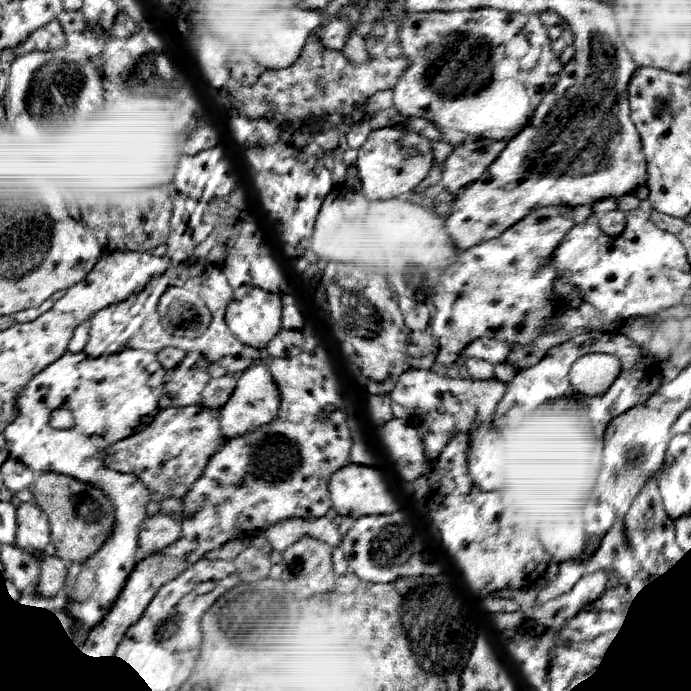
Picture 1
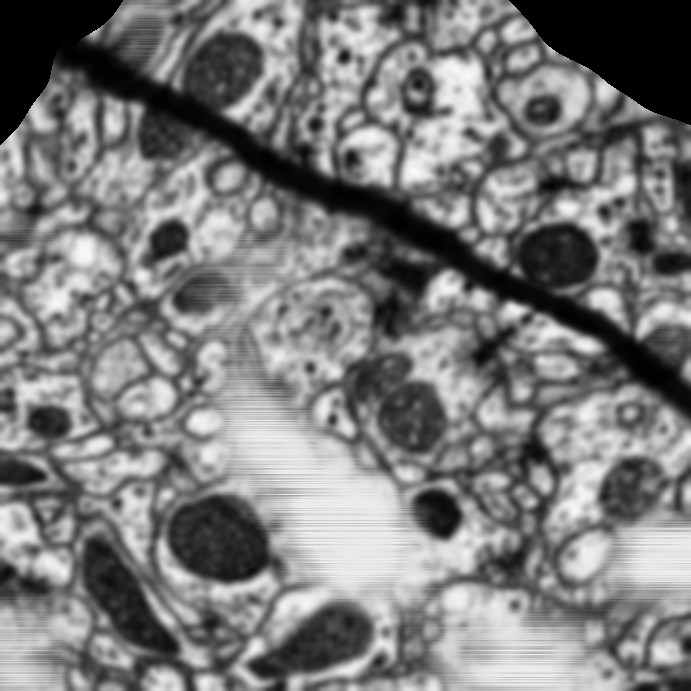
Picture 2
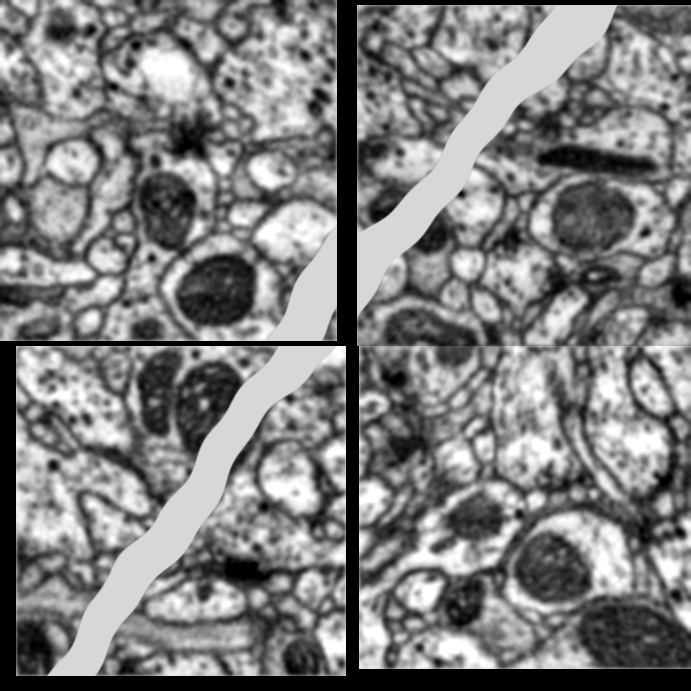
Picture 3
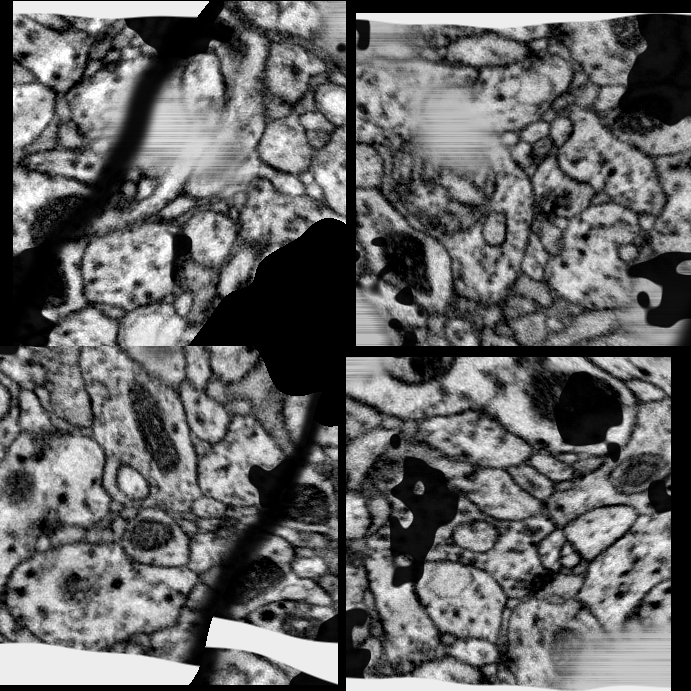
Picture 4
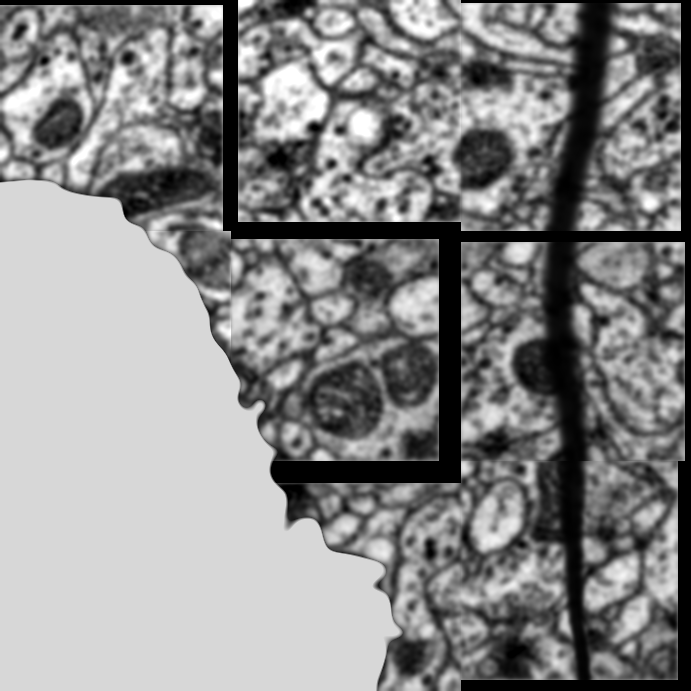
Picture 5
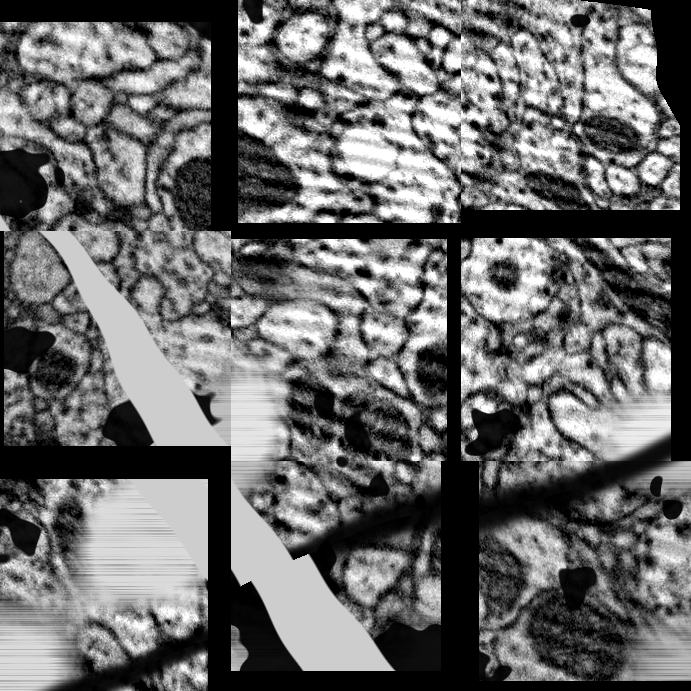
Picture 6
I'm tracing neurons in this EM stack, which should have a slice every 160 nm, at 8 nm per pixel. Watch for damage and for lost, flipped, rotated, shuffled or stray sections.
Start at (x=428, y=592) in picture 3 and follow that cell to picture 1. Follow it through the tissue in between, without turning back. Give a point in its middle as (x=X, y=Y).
(x=358, y=493)

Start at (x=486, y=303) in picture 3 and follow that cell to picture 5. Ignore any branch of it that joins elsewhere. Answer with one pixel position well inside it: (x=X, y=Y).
(x=283, y=378)

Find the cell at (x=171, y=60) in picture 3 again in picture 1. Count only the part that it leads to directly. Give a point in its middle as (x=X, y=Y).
(x=575, y=151)

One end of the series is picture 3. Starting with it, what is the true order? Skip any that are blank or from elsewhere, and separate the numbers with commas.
3, 5, 6, 2, 1, 4

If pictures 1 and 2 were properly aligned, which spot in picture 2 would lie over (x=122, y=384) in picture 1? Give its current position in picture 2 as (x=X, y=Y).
(x=420, y=163)

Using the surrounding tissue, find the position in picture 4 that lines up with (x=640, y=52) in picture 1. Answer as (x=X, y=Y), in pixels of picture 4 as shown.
(x=98, y=263)

